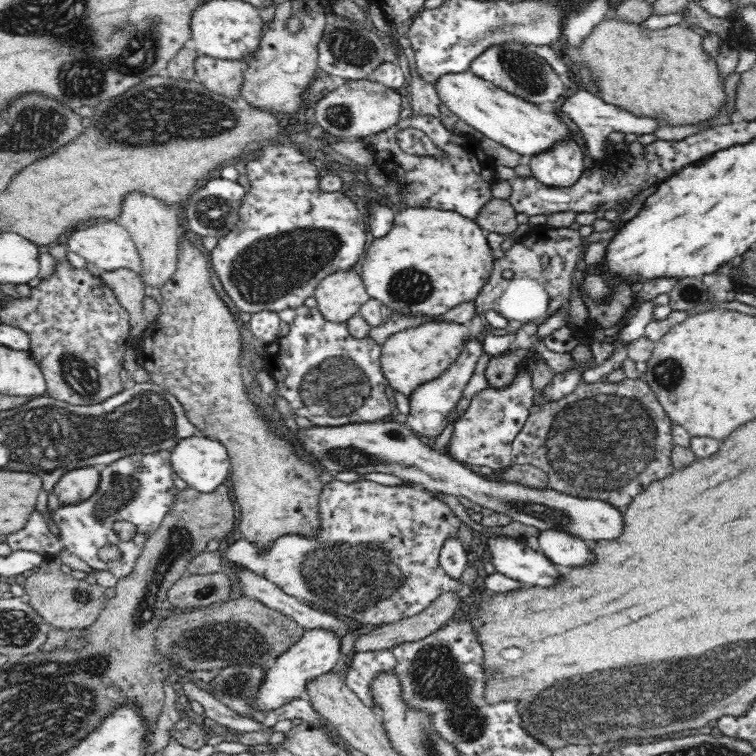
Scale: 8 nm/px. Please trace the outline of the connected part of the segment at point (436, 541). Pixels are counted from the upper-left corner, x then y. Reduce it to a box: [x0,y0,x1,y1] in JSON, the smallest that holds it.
[217,479,475,626]

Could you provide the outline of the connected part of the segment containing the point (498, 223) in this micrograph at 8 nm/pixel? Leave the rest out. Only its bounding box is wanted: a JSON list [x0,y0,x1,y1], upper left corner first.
[475,198,519,234]

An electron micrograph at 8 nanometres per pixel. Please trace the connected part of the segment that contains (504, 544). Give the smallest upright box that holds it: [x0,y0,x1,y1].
[487,536,560,587]

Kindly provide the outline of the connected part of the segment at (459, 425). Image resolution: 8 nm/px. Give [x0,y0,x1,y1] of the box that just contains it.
[446,366,537,474]

